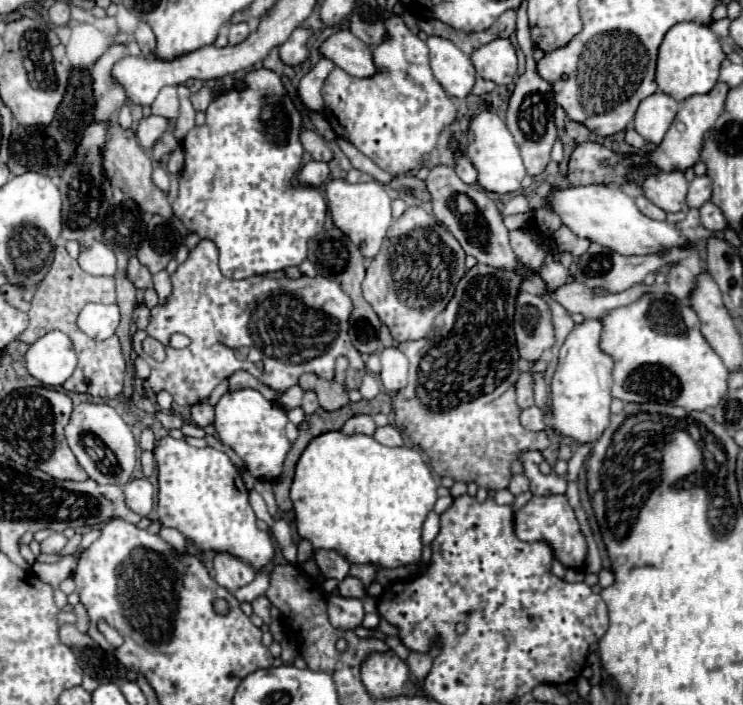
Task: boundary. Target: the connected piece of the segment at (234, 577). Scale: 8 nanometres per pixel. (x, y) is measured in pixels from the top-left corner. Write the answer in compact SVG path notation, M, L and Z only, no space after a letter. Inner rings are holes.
M217 553L213 567L215 567L215 581L229 591L237 591L239 587L251 583L255 577L253 567L227 553Z

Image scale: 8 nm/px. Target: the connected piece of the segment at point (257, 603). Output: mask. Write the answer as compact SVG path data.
M261 595L261 597L257 597L251 605L253 605L253 613L255 613L255 615L259 615L259 617L269 625L269 623L271 623L271 617L269 617L271 603L269 603L269 599L267 599L265 595Z

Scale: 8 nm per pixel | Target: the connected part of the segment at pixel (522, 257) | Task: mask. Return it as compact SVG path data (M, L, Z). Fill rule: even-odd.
M517 229L517 231L511 231L509 235L511 235L511 247L513 247L517 259L531 269L539 269L547 249L537 249L533 233L525 231L525 229Z

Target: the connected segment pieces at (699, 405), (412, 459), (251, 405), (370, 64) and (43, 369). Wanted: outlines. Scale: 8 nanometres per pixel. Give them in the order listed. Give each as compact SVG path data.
M645 293L643 297L639 297L635 303L627 305L627 307L617 307L615 311L607 311L607 315L601 315L599 319L603 323L603 331L601 331L601 339L599 339L599 347L603 353L611 355L613 359L613 387L611 387L611 397L619 399L623 403L671 403L677 407L683 407L687 411L707 411L709 407L715 407L715 403L719 403L719 399L727 393L727 367L721 361L721 357L709 347L709 343L705 341L705 337L699 331L699 319L695 315L695 311L689 307L687 299L675 299L671 293L665 293L663 299L659 299L659 295L655 293Z
M331 431L331 433L323 433L317 439L313 439L307 449L303 451L297 469L295 469L295 479L293 479L293 487L291 487L291 501L293 501L293 509L295 509L295 517L297 517L297 533L311 541L313 551L319 549L333 549L339 551L339 555L343 555L349 563L357 563L357 565L377 565L379 569L397 569L397 567L405 567L405 565L419 565L421 563L421 527L429 515L429 511L433 511L435 501L437 501L437 481L431 475L429 465L425 463L423 455L411 447L385 447L381 443L377 443L373 437L367 435L351 435L345 437L339 431Z
M239 389L225 393L215 405L215 431L219 439L229 445L245 463L247 471L263 481L273 481L283 473L283 459L291 451L285 427L289 419L279 403L271 403L255 389Z
M341 29L333 37L329 37L321 47L321 55L331 59L337 67L353 77L367 79L377 75L371 47L367 47L361 39L355 39L349 29Z
M49 331L25 353L27 371L43 385L63 385L77 365L71 339L61 331Z

